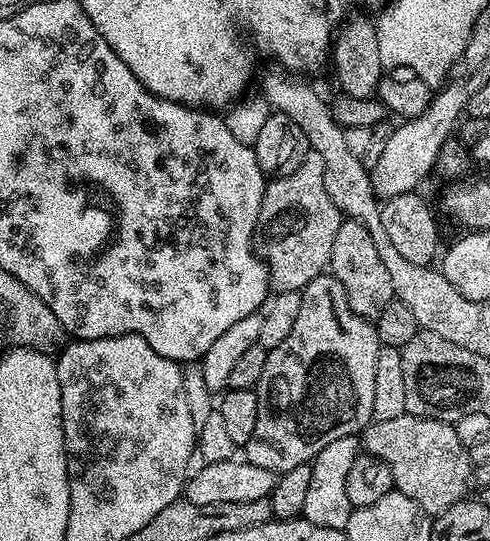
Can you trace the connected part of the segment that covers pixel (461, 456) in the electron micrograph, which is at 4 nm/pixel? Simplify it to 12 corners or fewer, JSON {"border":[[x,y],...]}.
{"border":[[407,414],[374,419],[365,454],[431,517],[472,487],[454,426]]}

